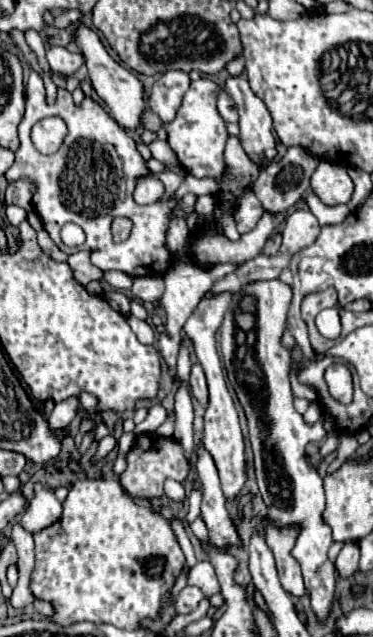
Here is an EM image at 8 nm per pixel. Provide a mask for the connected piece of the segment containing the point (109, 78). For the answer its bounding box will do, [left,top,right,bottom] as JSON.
[75,24,145,128]

